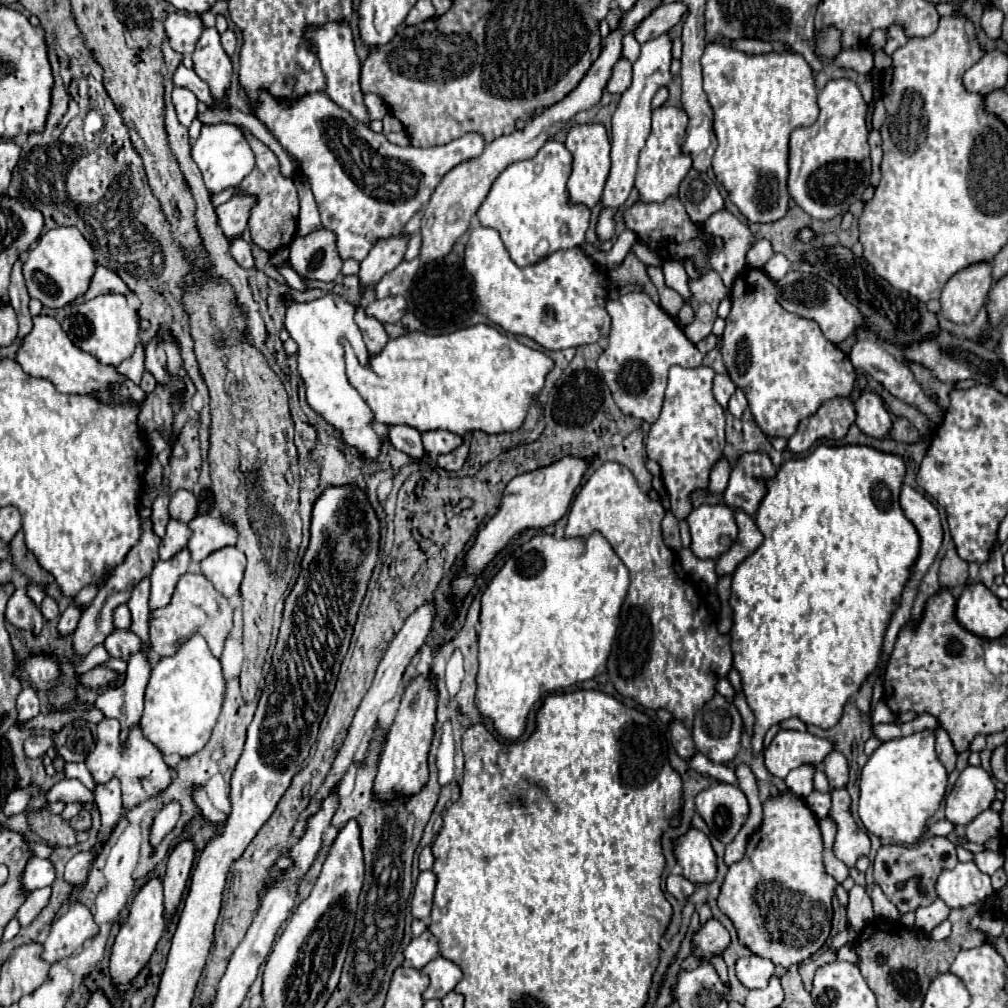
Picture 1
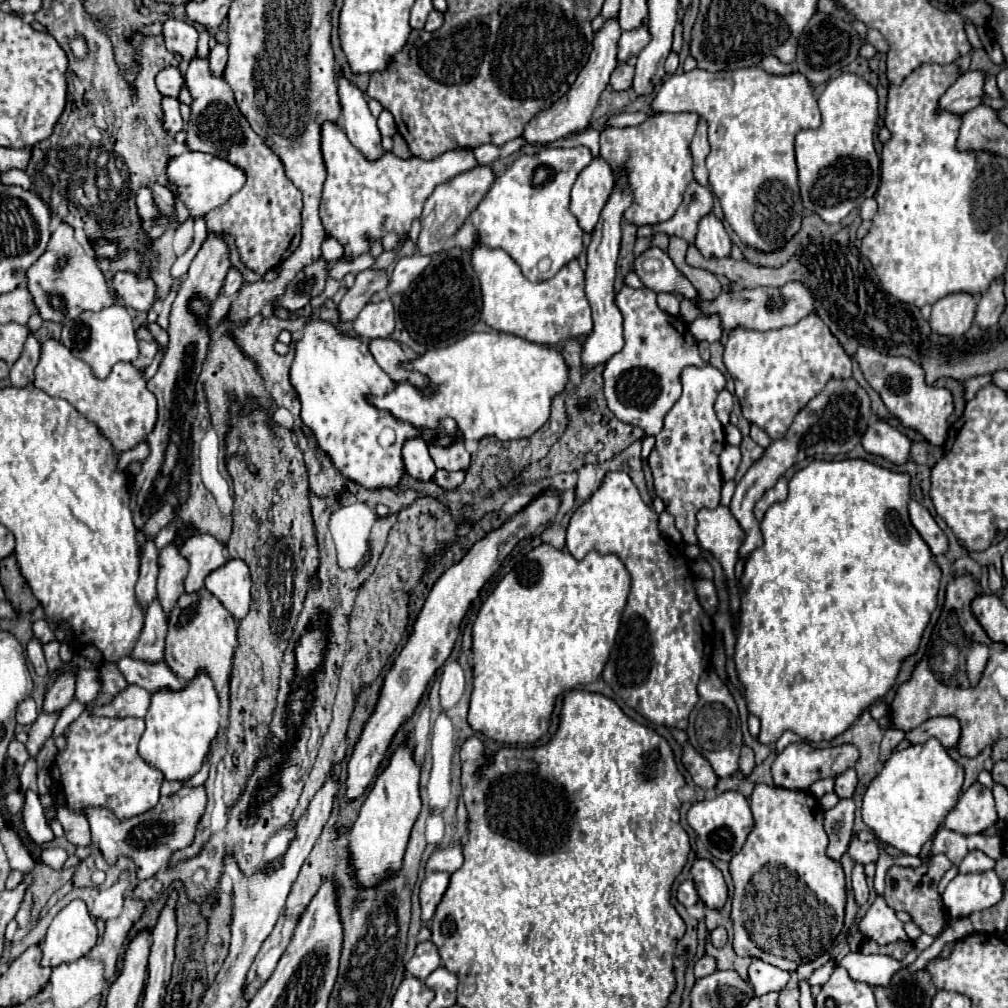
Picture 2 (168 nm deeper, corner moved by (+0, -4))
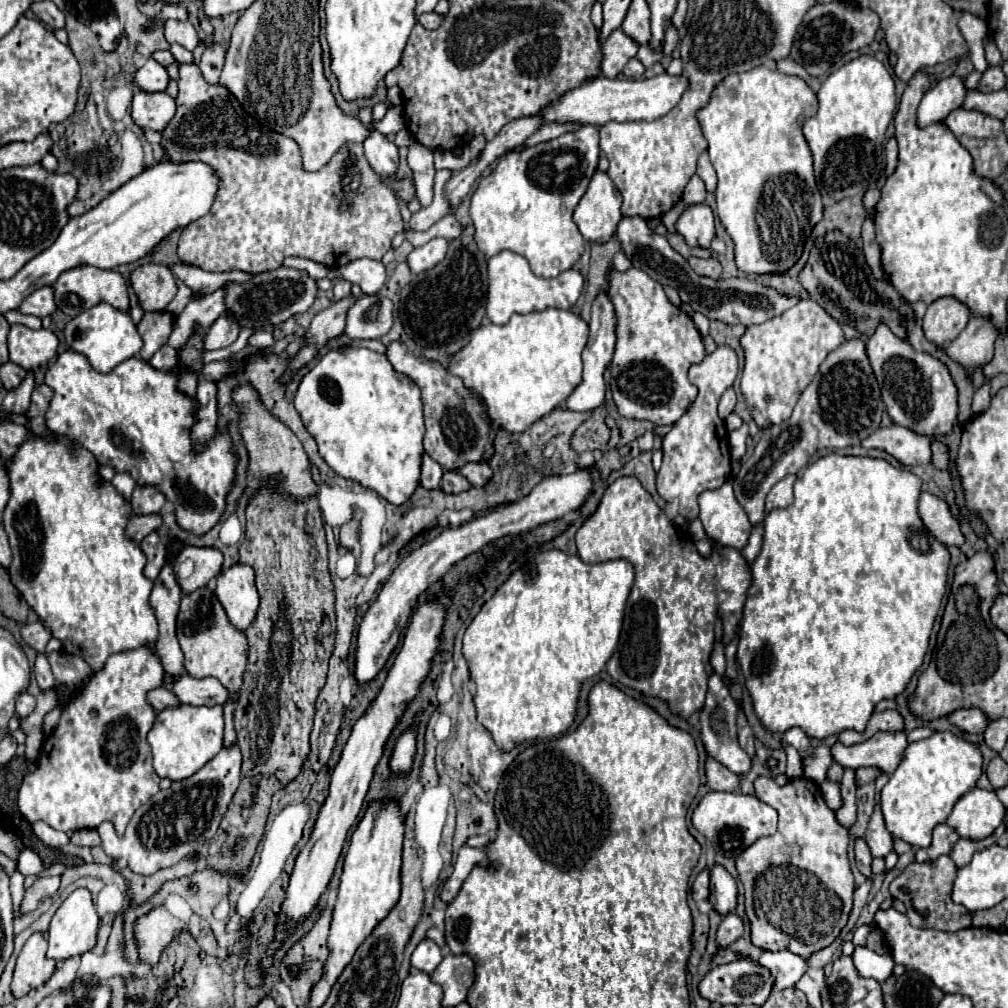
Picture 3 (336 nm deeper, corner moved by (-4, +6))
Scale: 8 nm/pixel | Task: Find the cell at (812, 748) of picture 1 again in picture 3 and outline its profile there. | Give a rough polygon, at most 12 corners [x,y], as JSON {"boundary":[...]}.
{"boundary":[[877,732],[853,746],[835,742],[831,756],[843,768],[875,766],[891,774],[905,732]]}

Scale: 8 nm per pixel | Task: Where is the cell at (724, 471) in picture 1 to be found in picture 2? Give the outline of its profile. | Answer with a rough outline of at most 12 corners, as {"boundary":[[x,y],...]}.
{"boundary":[[725,446],[721,452],[721,474],[725,480],[735,478],[741,462],[737,446]]}

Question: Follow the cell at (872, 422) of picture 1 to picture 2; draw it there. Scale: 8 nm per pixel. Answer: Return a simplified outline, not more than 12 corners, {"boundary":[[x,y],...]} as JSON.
{"boundary":[[881,420],[869,426],[865,452],[905,464],[911,440]]}

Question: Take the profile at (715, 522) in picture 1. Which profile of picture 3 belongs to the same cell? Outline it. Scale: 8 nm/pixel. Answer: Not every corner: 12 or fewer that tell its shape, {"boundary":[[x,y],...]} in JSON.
{"boundary":[[731,482],[699,496],[709,538],[735,550],[753,526]]}

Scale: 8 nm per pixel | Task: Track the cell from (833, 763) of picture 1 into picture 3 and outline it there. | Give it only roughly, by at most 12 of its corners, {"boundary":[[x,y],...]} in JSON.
{"boundary":[[857,768],[855,784],[875,780],[881,772],[879,768]]}

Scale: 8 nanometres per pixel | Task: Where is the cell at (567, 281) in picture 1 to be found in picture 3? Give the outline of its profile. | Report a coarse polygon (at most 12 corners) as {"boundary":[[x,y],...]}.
{"boundary":[[515,252],[487,260],[487,316],[571,310],[583,290],[575,268],[545,280]]}

